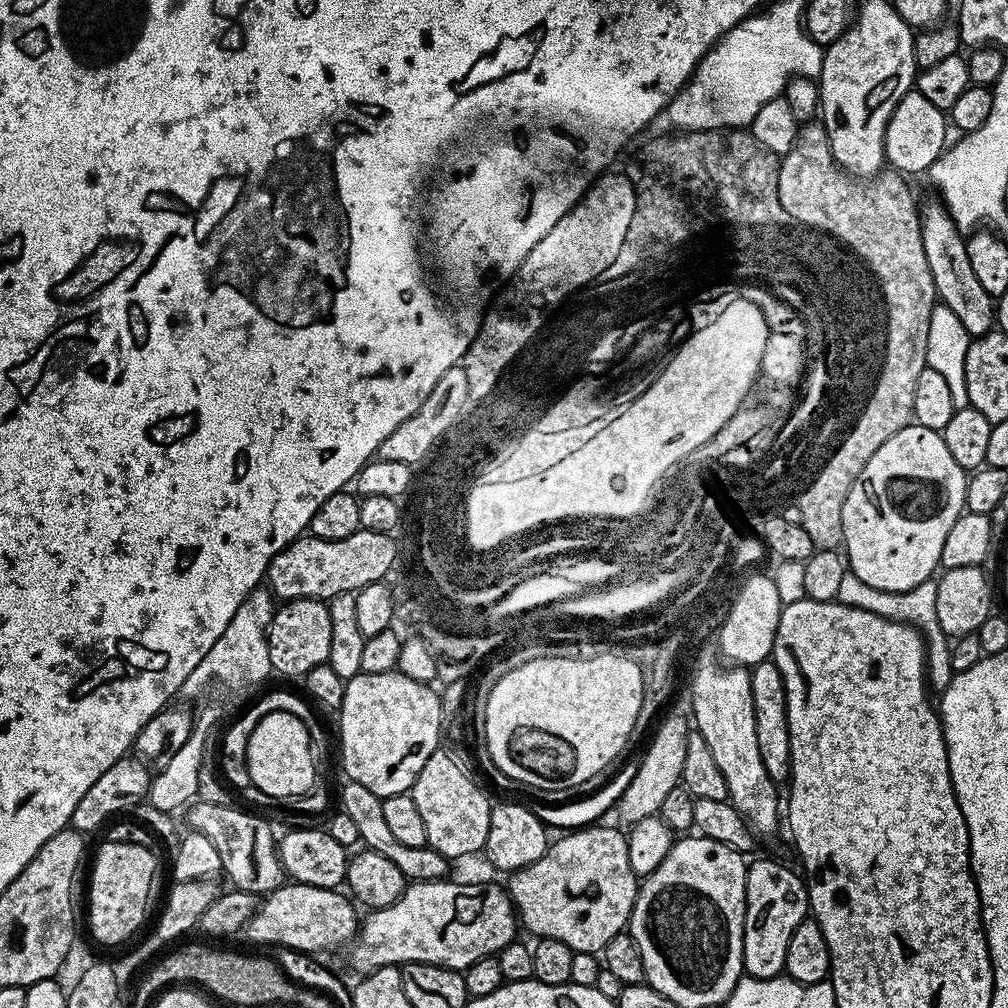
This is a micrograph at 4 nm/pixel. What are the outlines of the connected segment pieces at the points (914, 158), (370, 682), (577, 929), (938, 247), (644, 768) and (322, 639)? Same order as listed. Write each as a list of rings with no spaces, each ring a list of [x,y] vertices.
[[[910,91],[902,98],[902,102],[898,102],[898,106],[894,106],[894,114],[886,128],[885,159],[901,174],[927,173],[928,167],[944,155],[949,143],[948,132],[950,133],[950,124],[945,109],[932,105],[928,99],[922,98],[920,92]]]
[[[398,670],[386,674],[366,674],[361,671],[356,676],[351,676],[344,685],[344,697],[340,703],[338,715],[340,715],[340,756],[344,759],[345,777],[354,782],[362,782],[362,786],[366,786],[366,790],[373,792],[377,798],[402,794],[411,790],[422,766],[426,766],[426,758],[430,758],[430,754],[434,754],[441,747],[442,721],[440,718],[440,696],[437,689],[435,692],[428,684],[418,682],[414,678],[406,678],[406,674],[402,674]]]
[[[584,826],[579,830],[569,831],[561,840],[553,839],[549,843],[546,854],[542,854],[542,858],[538,858],[538,862],[534,862],[529,868],[520,868],[517,872],[511,873],[507,877],[506,887],[508,896],[512,899],[512,905],[516,908],[516,914],[519,923],[528,932],[533,932],[533,937],[543,938],[545,940],[561,940],[566,942],[566,946],[570,946],[573,952],[595,952],[603,953],[604,948],[610,942],[610,938],[614,938],[618,933],[625,931],[628,926],[628,919],[632,913],[632,907],[636,901],[636,893],[638,891],[638,877],[636,872],[630,866],[630,854],[628,853],[628,837],[623,831],[619,832],[616,828],[596,828],[600,826]]]
[[[943,203],[928,204],[919,209],[922,247],[926,250],[926,262],[930,262],[930,274],[934,274],[934,286],[939,303],[948,308],[962,322],[969,337],[984,336],[993,331],[997,323],[997,301],[978,282],[970,266],[970,254],[965,233],[952,220]]]
[[[680,716],[663,720],[659,721],[658,727],[651,733],[652,745],[645,750],[644,757],[639,757],[634,778],[630,778],[630,786],[626,786],[626,790],[620,795],[620,801],[616,803],[615,815],[620,815],[625,820],[625,825],[631,826],[642,822],[642,818],[657,815],[666,794],[670,794],[670,790],[674,790],[681,783],[680,775],[682,762],[686,762],[686,742],[690,724]]]
[[[314,598],[286,600],[277,607],[268,627],[268,649],[273,673],[302,678],[310,670],[328,663],[330,658],[330,610],[327,603]]]

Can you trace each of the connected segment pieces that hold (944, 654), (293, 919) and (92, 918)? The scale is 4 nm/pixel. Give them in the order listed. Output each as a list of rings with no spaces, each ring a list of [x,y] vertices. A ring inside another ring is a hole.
[[[851,572],[844,575],[838,588],[837,601],[844,605],[854,606],[860,609],[870,610],[888,620],[896,620],[900,623],[910,624],[920,630],[925,639],[925,665],[928,673],[929,687],[936,692],[944,691],[952,681],[954,675],[950,666],[950,640],[941,630],[941,624],[937,620],[937,584],[935,579],[919,583],[906,592],[884,592],[875,590]]]
[[[285,882],[273,892],[267,893],[259,901],[256,913],[250,918],[246,929],[246,936],[249,936],[256,944],[272,944],[281,948],[293,948],[295,952],[328,952],[331,948],[340,948],[344,943],[357,935],[358,916],[356,920],[357,905],[343,891],[334,888],[319,888],[309,884],[298,884]]]
[[[108,840],[97,850],[96,865],[92,868],[92,889],[88,892],[88,924],[98,943],[120,944],[139,930],[148,912],[148,895],[152,892],[152,879],[156,876],[156,854],[151,848],[121,840]]]

